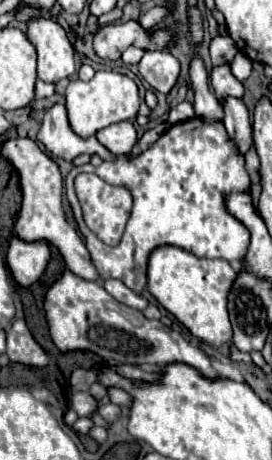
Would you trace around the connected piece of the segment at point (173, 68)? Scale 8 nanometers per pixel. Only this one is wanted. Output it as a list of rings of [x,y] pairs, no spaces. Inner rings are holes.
[[[146,51],[138,67],[140,75],[160,93],[168,93],[180,75],[180,63],[170,51]]]

